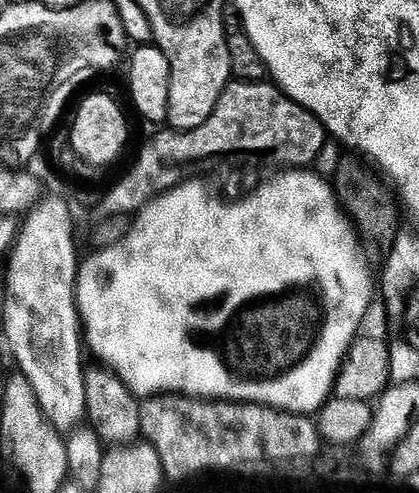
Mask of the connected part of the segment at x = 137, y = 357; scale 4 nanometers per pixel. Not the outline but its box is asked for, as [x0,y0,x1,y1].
[76,168,376,415]

